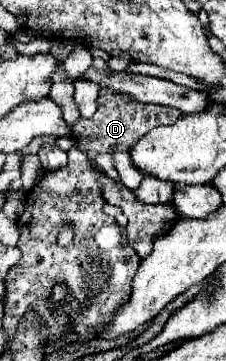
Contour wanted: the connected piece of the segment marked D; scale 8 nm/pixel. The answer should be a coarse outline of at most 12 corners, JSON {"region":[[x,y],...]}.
{"region":[[100,90],[76,146],[92,156],[130,150],[148,130],[174,124],[176,108]]}

